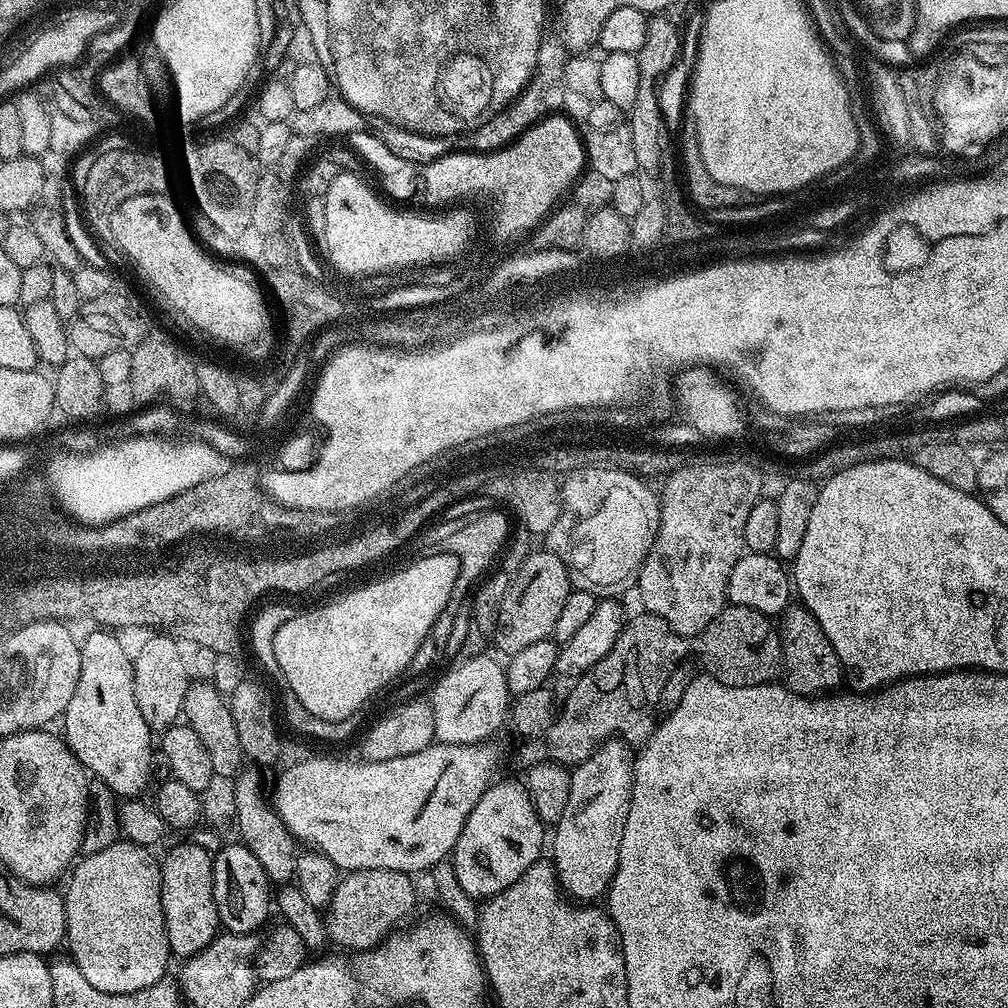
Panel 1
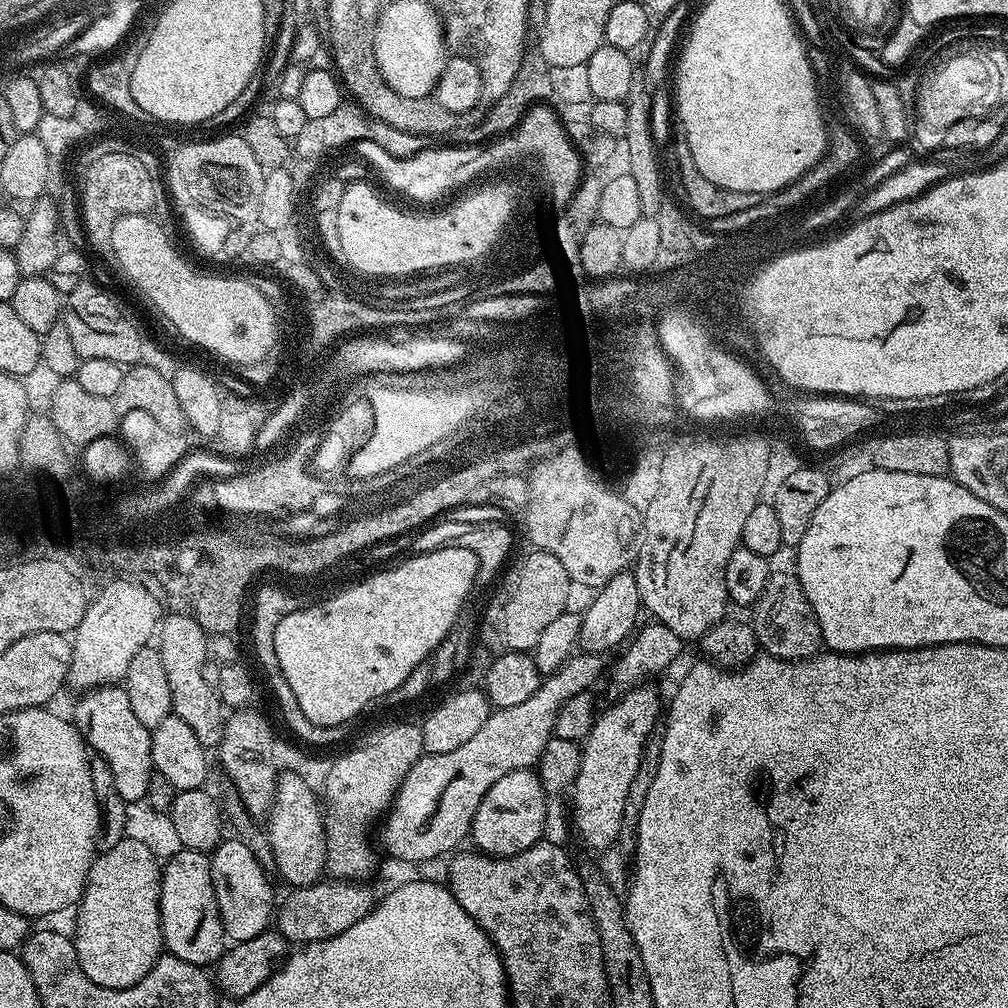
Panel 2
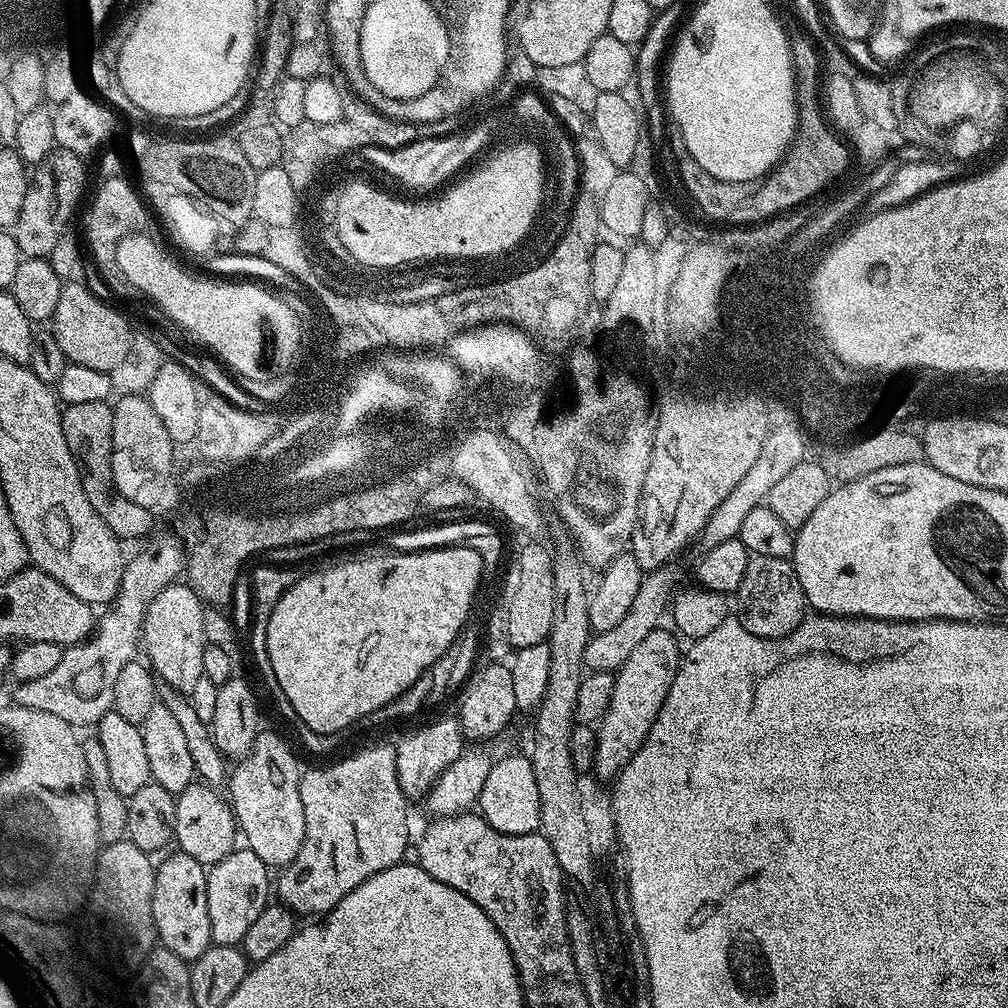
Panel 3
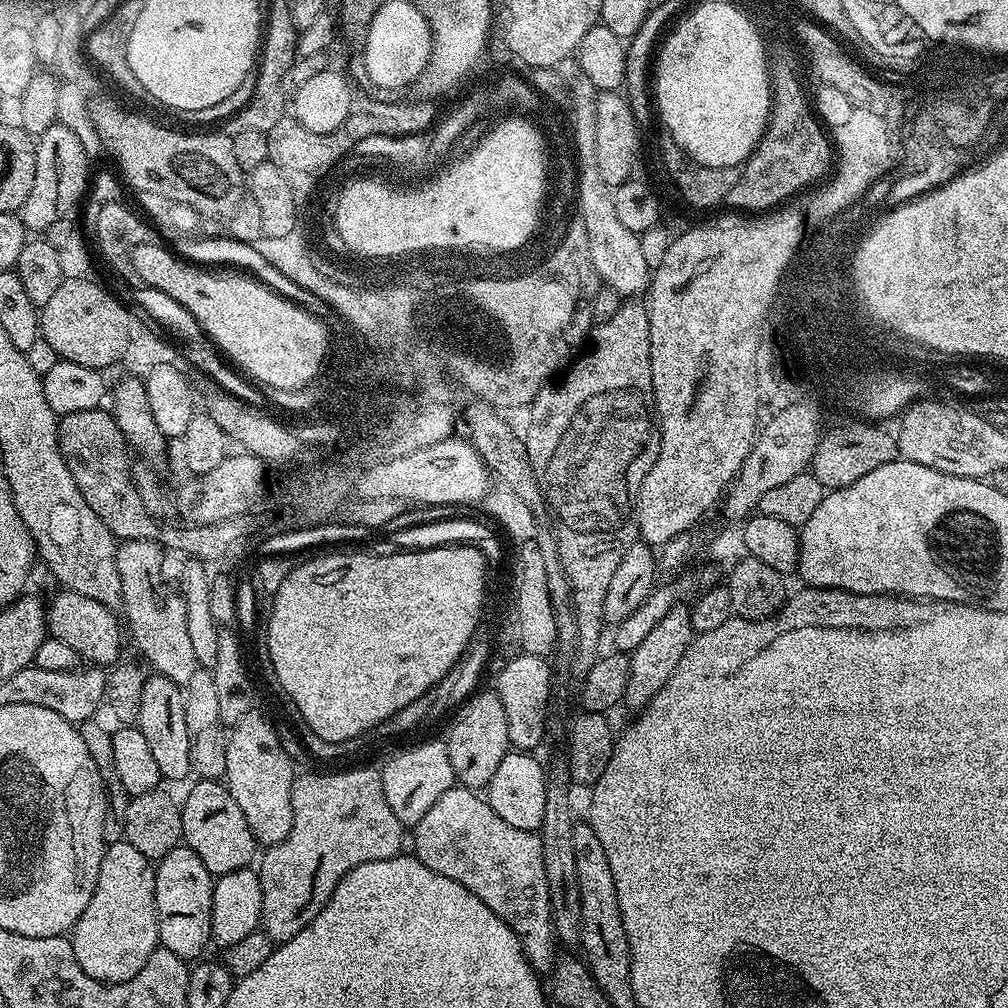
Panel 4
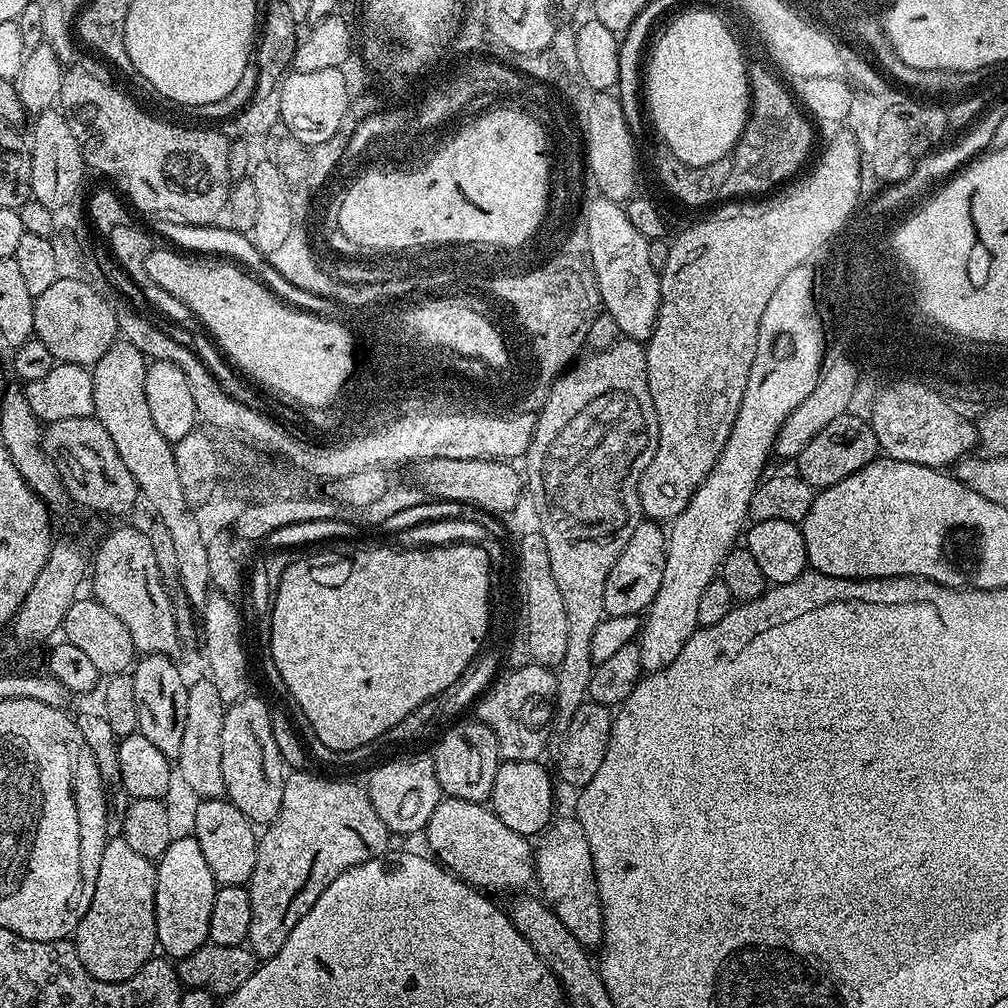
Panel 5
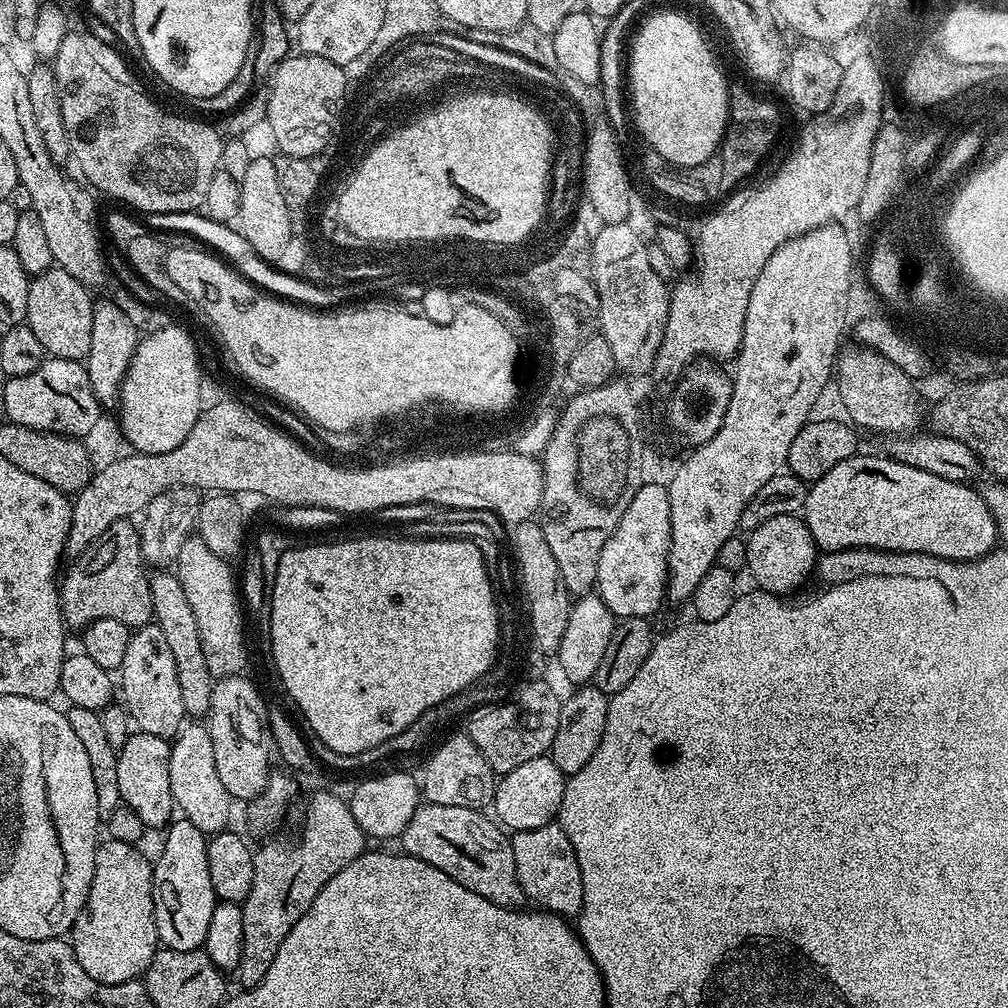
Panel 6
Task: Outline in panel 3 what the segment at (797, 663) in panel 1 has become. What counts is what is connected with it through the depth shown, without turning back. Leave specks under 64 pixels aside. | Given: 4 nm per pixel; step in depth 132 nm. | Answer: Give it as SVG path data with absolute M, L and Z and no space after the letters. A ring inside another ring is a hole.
M752 556L746 566L746 574L734 593L734 608L740 611L740 624L746 626L750 634L767 636L770 640L789 636L806 615L804 591L791 559Z

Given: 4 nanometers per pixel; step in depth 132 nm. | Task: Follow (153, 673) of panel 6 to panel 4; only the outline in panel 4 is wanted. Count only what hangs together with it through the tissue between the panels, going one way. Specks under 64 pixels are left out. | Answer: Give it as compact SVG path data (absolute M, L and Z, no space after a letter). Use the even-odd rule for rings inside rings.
M152 674L144 681L142 690L142 710L138 727L142 738L154 753L154 762L158 762L158 770L165 781L172 779L189 779L193 771L191 762L191 738L186 726L186 710L184 709L184 693L181 685L170 678Z

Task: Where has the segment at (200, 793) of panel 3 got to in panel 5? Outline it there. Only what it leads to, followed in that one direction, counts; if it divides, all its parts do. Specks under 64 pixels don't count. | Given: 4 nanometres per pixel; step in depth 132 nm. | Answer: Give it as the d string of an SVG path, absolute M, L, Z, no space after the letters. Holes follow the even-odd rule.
M201 799L195 815L192 835L195 836L198 846L202 846L202 858L206 858L206 866L210 866L210 874L220 886L244 886L254 874L256 861L257 829L251 820L248 820L234 806L231 800Z

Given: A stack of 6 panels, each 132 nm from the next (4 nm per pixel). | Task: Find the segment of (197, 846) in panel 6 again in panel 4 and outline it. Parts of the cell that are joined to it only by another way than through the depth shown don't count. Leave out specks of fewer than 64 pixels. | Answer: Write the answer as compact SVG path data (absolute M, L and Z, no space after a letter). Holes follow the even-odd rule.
M187 846L176 847L155 865L156 921L160 927L160 944L178 954L185 962L199 957L212 938L212 886L214 878L202 866L202 858Z

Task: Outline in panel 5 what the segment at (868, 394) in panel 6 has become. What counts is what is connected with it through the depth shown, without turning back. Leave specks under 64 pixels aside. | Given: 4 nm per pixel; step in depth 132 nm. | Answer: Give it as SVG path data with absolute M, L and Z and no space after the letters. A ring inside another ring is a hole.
M905 379L885 383L871 400L870 423L880 443L880 452L887 459L921 464L927 468L947 469L963 456L969 455L975 449L972 447L977 447L978 444L977 425L951 399L919 380Z

